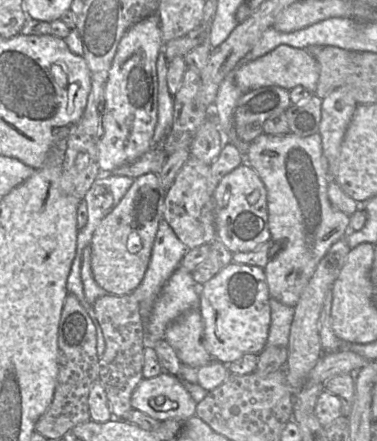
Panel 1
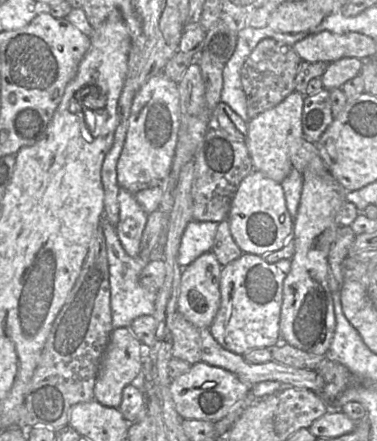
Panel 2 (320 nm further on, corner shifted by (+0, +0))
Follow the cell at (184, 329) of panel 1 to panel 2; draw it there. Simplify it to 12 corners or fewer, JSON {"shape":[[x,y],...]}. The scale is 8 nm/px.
{"shape":[[210,250],[182,268],[177,311],[198,329],[220,307]]}

